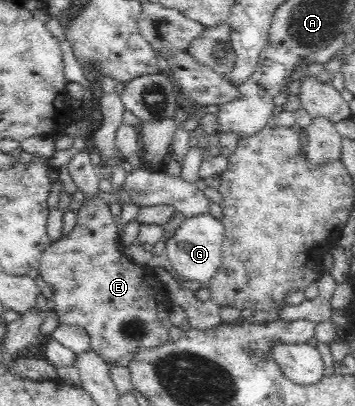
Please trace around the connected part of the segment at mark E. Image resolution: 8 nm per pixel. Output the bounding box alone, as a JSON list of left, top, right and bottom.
[38,195,172,367]

